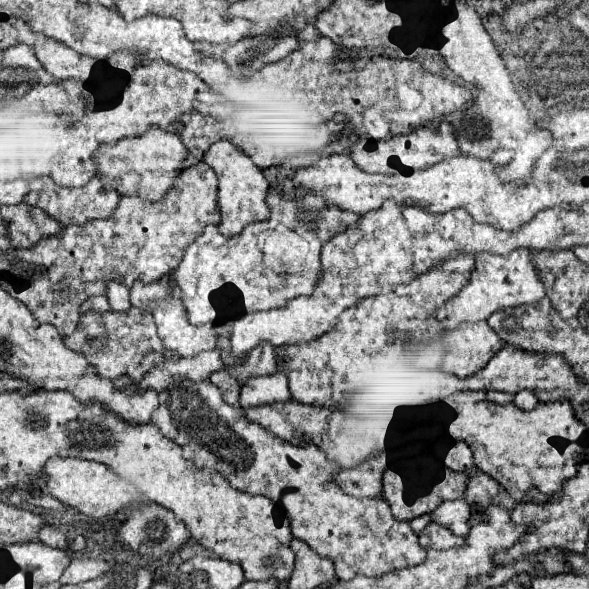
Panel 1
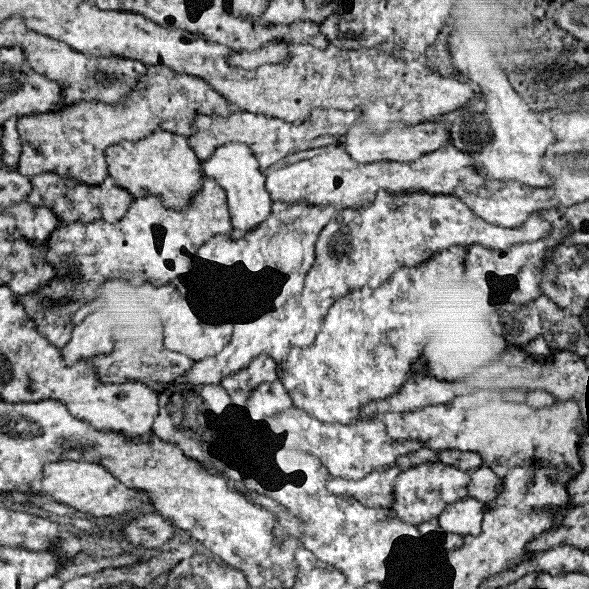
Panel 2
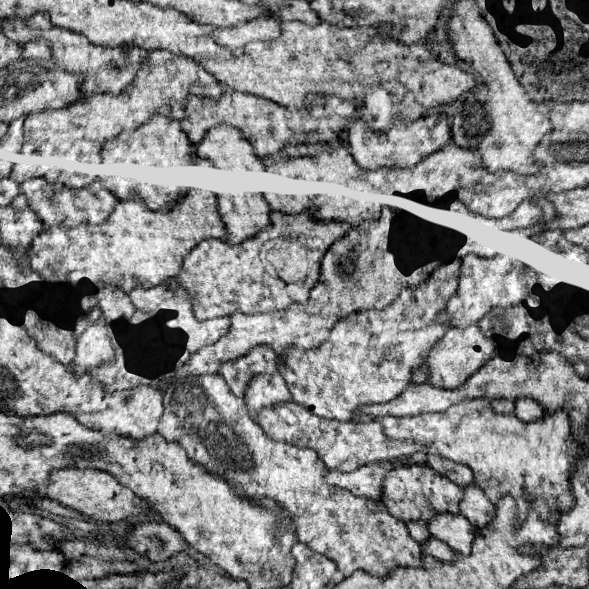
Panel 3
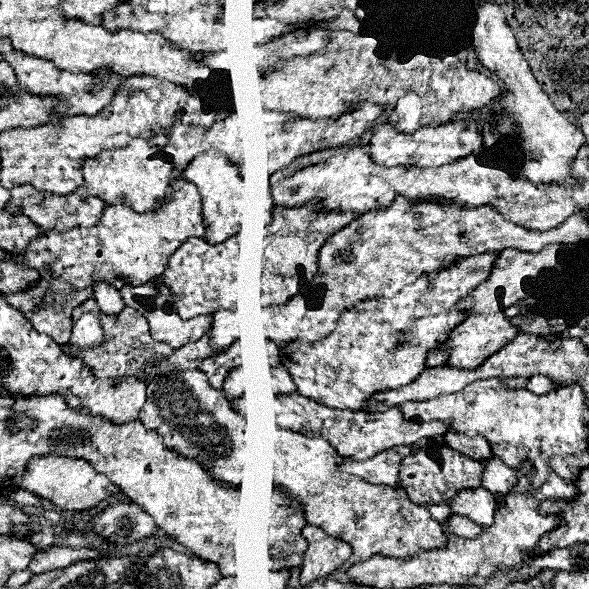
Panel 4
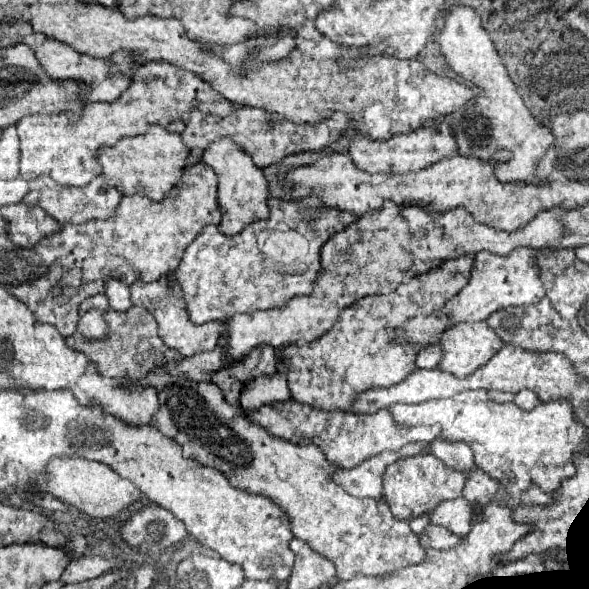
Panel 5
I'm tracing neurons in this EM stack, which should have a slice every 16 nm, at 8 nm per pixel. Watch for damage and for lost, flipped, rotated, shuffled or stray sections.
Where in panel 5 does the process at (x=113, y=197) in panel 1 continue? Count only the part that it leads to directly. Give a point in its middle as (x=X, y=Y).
(x=69, y=205)

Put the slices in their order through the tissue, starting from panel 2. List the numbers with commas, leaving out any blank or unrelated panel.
2, 3, 4, 5, 1

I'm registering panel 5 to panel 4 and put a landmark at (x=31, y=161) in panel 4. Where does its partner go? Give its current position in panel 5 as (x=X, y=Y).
(x=50, y=151)

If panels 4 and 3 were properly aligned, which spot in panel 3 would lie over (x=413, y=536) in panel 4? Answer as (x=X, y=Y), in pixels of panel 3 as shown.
(x=392, y=554)

